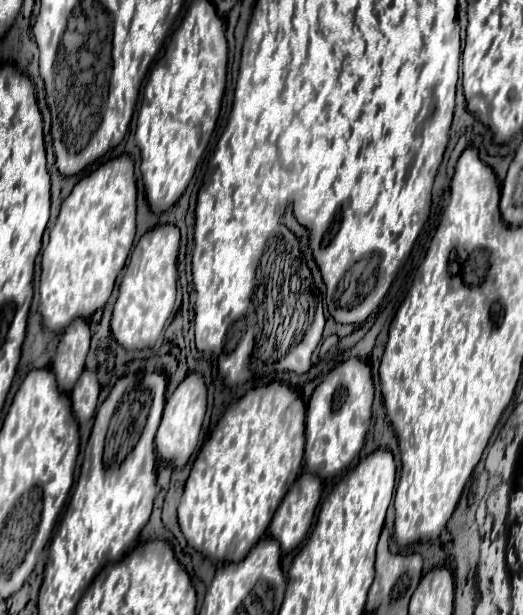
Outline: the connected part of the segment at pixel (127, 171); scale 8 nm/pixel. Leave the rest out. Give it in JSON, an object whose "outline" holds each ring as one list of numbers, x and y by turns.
{"outline":[[124,154,82,178,62,202,60,216,42,252,40,314,52,332,64,332,74,318,90,318,102,308,126,264,136,234,134,160]]}

